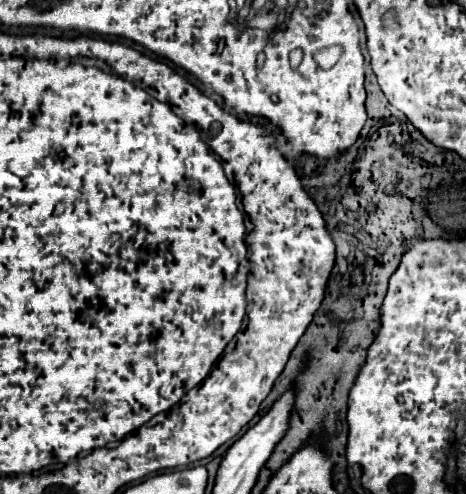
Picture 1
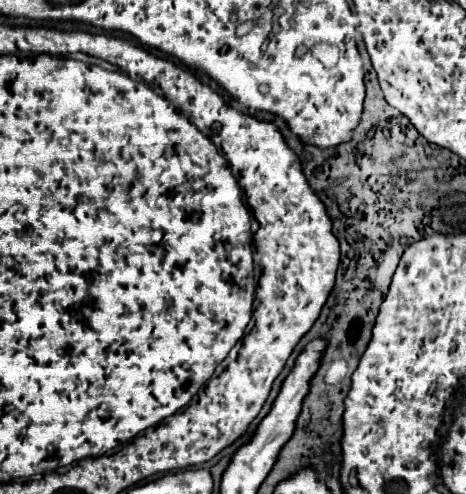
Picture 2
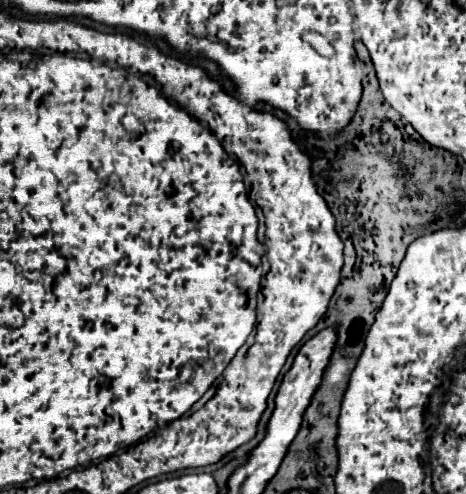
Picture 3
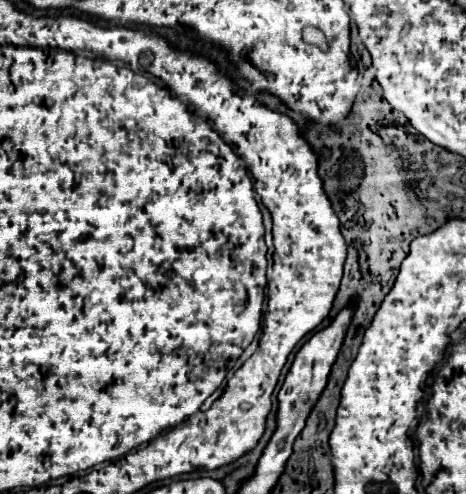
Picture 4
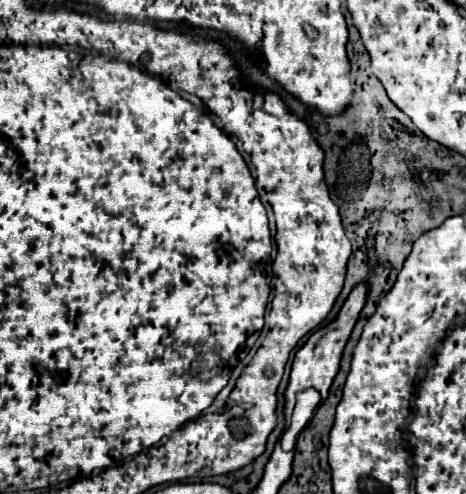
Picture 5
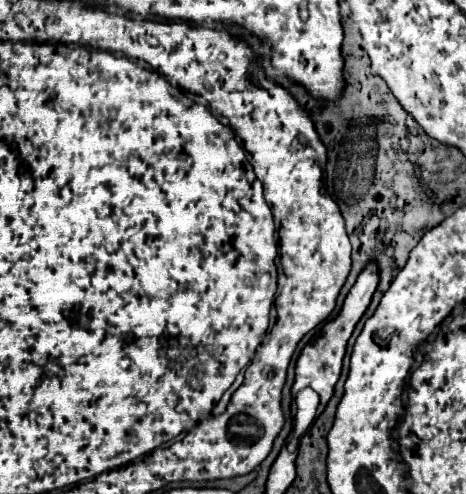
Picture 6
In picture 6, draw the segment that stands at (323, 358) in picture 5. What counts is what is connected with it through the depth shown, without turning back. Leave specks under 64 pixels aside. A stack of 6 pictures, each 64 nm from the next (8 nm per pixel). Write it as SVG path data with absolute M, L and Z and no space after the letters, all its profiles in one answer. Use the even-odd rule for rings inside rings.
M376 262L366 264L366 268L360 272L356 284L348 292L340 314L332 322L326 322L322 332L314 340L310 340L306 344L306 348L302 350L302 354L296 362L296 382L292 386L294 394L298 394L302 388L312 388L314 392L318 392L318 396L326 396L326 404L328 404L328 400L334 394L334 386L340 378L340 372L342 372L342 360L344 360L344 354L346 354L346 344L348 344L348 340L354 332L354 326L358 324L358 320L362 318L362 314L370 306L370 300L372 300L372 294L376 292L376 288L378 288L378 282L380 282L380 274L378 274Z

